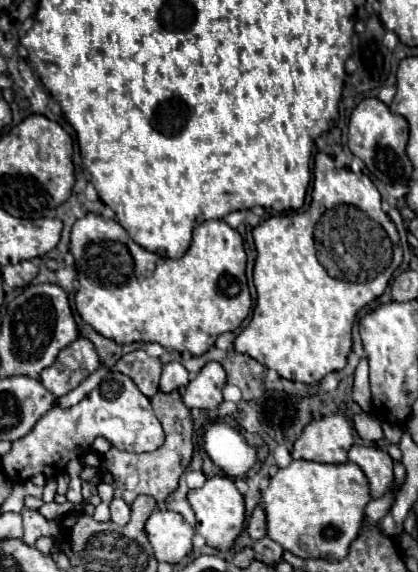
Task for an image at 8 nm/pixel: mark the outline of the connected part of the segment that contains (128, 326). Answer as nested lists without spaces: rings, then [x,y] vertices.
[[[88,213],[72,227],[70,253],[74,255],[80,281],[80,289],[76,291],[74,299],[78,313],[90,327],[94,327],[100,335],[114,339],[118,345],[132,341],[150,341],[160,343],[168,351],[190,351],[194,357],[204,355],[210,347],[214,347],[218,335],[240,327],[252,309],[248,281],[244,275],[244,241],[240,233],[224,221],[200,223],[194,229],[192,245],[186,255],[174,261],[162,259],[160,255],[136,245],[114,219],[104,219],[102,215]]]

